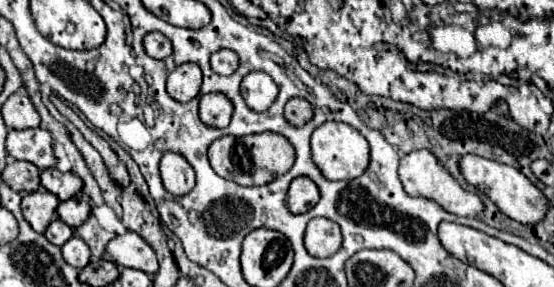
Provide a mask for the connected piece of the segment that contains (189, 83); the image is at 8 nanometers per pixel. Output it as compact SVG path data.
M181 64L167 76L167 94L177 102L189 102L199 96L201 70L197 64Z

